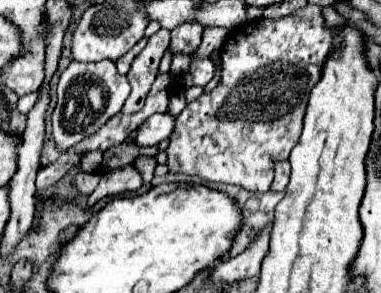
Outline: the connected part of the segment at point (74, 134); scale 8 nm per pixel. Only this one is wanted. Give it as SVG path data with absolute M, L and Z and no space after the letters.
M111 60L85 64L85 62L71 62L69 68L61 74L57 84L57 106L53 110L53 140L59 152L65 152L79 144L89 134L97 132L109 118L121 112L131 88L125 76L119 76L115 64Z

